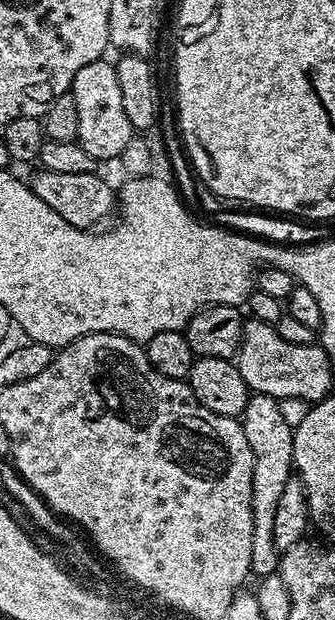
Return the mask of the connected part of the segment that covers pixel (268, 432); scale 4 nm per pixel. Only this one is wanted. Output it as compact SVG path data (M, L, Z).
M252 394L243 410L241 422L245 429L245 438L249 440L249 449L253 449L253 553L249 556L251 575L274 575L279 569L281 553L273 541L273 521L277 514L277 505L281 501L281 493L285 493L285 485L293 477L295 432L281 418L279 400L268 395Z

